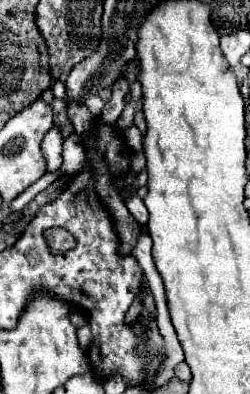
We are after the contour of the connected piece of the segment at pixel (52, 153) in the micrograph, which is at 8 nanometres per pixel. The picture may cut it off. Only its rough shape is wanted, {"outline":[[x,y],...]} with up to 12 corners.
{"outline":[[51,127],[41,149],[49,171],[63,163],[63,135],[59,127]]}

